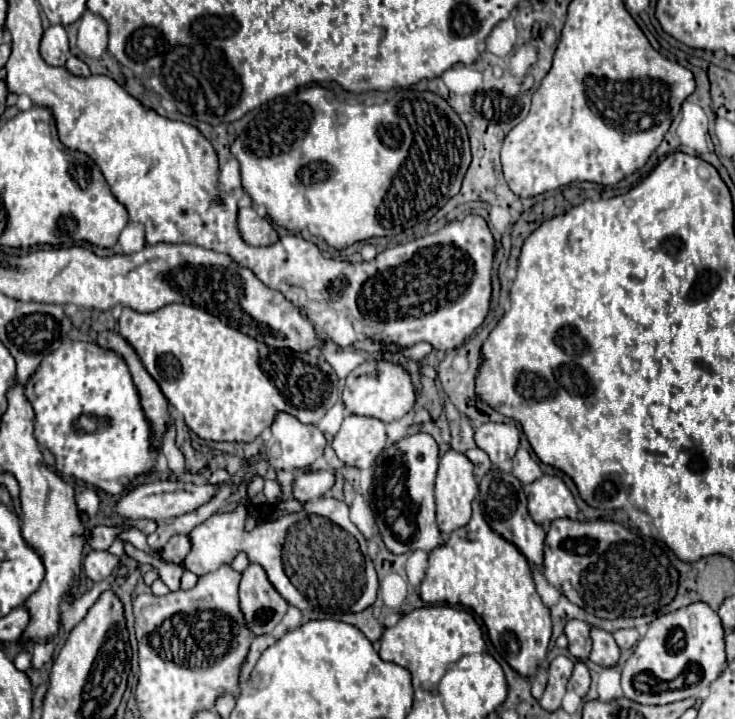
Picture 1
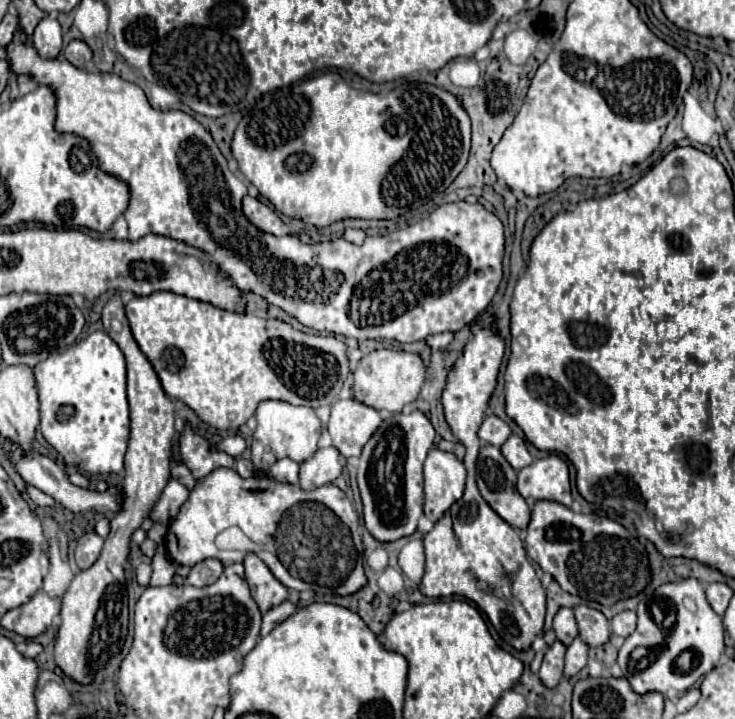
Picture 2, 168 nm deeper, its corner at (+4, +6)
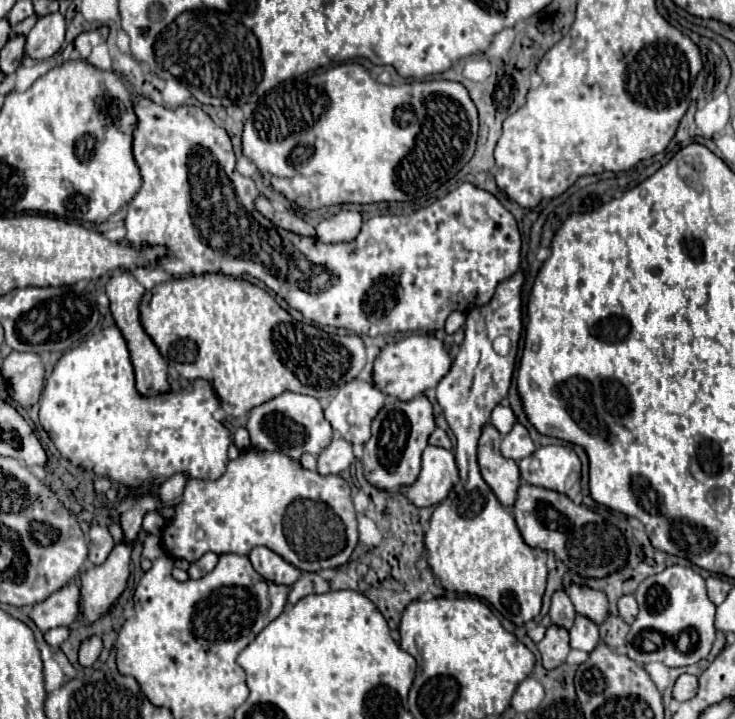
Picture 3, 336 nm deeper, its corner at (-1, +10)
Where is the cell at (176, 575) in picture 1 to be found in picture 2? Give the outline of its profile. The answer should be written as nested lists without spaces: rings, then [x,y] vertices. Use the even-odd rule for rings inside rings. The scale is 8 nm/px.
[[[207,559],[203,562],[199,562],[197,566],[191,568],[189,576],[181,577],[175,575],[173,583],[181,586],[195,586],[201,588],[201,586],[210,585],[215,582],[223,572],[223,565],[217,559]]]

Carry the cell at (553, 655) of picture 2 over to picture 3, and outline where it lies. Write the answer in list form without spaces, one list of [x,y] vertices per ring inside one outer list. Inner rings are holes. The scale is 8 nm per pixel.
[[[550,626],[546,630],[544,640],[538,644],[538,650],[542,654],[542,664],[546,670],[554,670],[560,664],[564,664],[568,652],[570,652],[570,644],[568,644],[568,630],[558,628],[558,626]]]

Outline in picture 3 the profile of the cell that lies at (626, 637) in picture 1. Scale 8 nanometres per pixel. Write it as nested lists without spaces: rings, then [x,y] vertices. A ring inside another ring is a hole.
[[[626,594],[618,600],[618,612],[620,612],[620,618],[626,622],[626,624],[634,624],[636,616],[638,616],[638,604],[634,600],[632,594]]]

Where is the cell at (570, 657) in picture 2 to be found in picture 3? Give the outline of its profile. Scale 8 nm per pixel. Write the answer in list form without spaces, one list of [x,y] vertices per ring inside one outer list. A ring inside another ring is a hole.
[[[576,616],[576,622],[574,622],[572,630],[570,630],[570,646],[574,650],[592,652],[598,644],[600,644],[598,626],[594,622],[590,622],[588,618]]]

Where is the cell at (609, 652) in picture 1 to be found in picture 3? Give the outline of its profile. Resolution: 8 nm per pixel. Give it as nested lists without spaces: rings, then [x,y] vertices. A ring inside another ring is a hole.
[[[572,584],[566,592],[572,598],[572,604],[574,604],[574,608],[580,616],[592,620],[598,626],[602,626],[606,622],[606,618],[608,618],[608,598],[606,598],[604,592],[592,590],[592,588],[586,588],[586,586],[576,586],[576,584]]]

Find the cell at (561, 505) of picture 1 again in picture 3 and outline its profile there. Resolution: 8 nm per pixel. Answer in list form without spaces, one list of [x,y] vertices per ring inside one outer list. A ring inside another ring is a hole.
[[[544,446],[532,456],[518,462],[520,478],[526,484],[542,486],[568,498],[580,492],[580,470],[582,464],[572,448],[564,446]]]

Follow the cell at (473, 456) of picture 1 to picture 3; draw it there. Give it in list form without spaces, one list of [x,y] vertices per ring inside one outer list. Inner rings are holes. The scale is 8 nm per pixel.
[[[436,428],[436,430],[434,430],[434,434],[428,438],[428,442],[430,442],[430,444],[434,444],[434,446],[440,446],[440,448],[452,450],[452,442],[450,442],[448,434],[446,434],[442,428]]]

